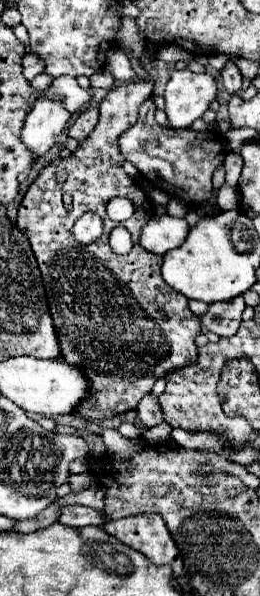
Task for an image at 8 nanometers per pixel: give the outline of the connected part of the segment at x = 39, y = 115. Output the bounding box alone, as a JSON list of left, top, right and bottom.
[22,97,70,157]

